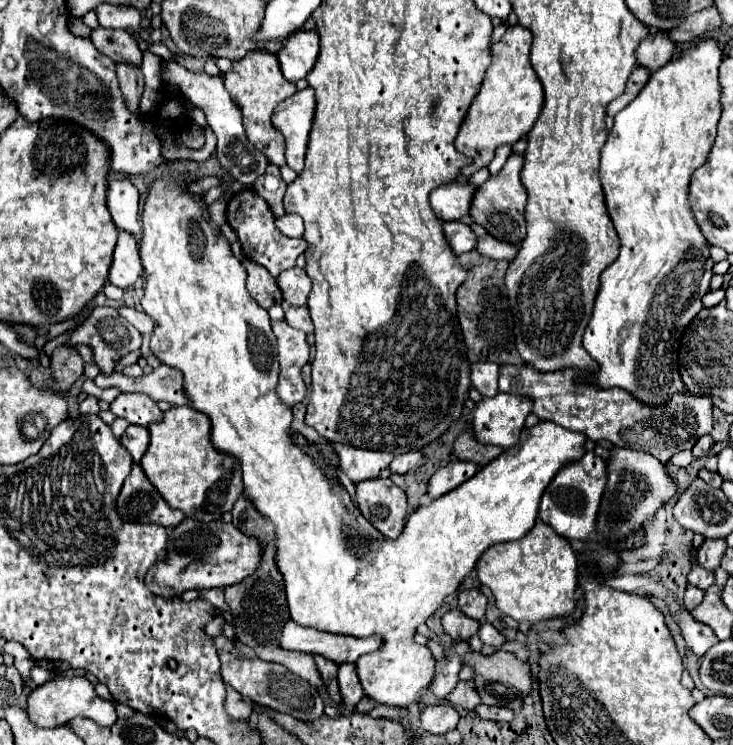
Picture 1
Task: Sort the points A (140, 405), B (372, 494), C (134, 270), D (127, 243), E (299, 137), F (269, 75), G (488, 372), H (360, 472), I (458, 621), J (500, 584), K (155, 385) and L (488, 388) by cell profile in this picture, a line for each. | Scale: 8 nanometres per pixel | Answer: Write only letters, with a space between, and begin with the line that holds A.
A
B
C D
E
F
G L
H
I
J
K

